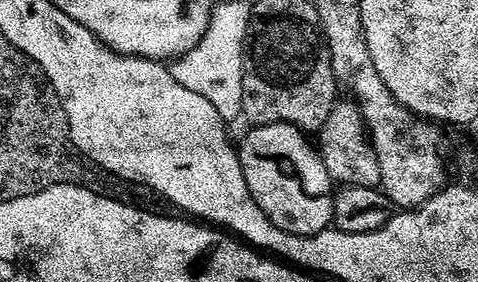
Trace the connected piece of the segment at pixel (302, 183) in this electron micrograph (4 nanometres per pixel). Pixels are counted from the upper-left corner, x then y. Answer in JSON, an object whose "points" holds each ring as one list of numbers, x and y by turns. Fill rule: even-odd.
{"points":[[270,121,267,125,256,125,248,128,243,142,238,142,237,152,241,171,245,175,245,183,261,211,274,225,281,227,281,231,289,231,298,237,313,235,328,228,332,224,334,215,333,182,325,171,325,163,319,158,319,150,309,142,308,134,296,125,284,121]]}

